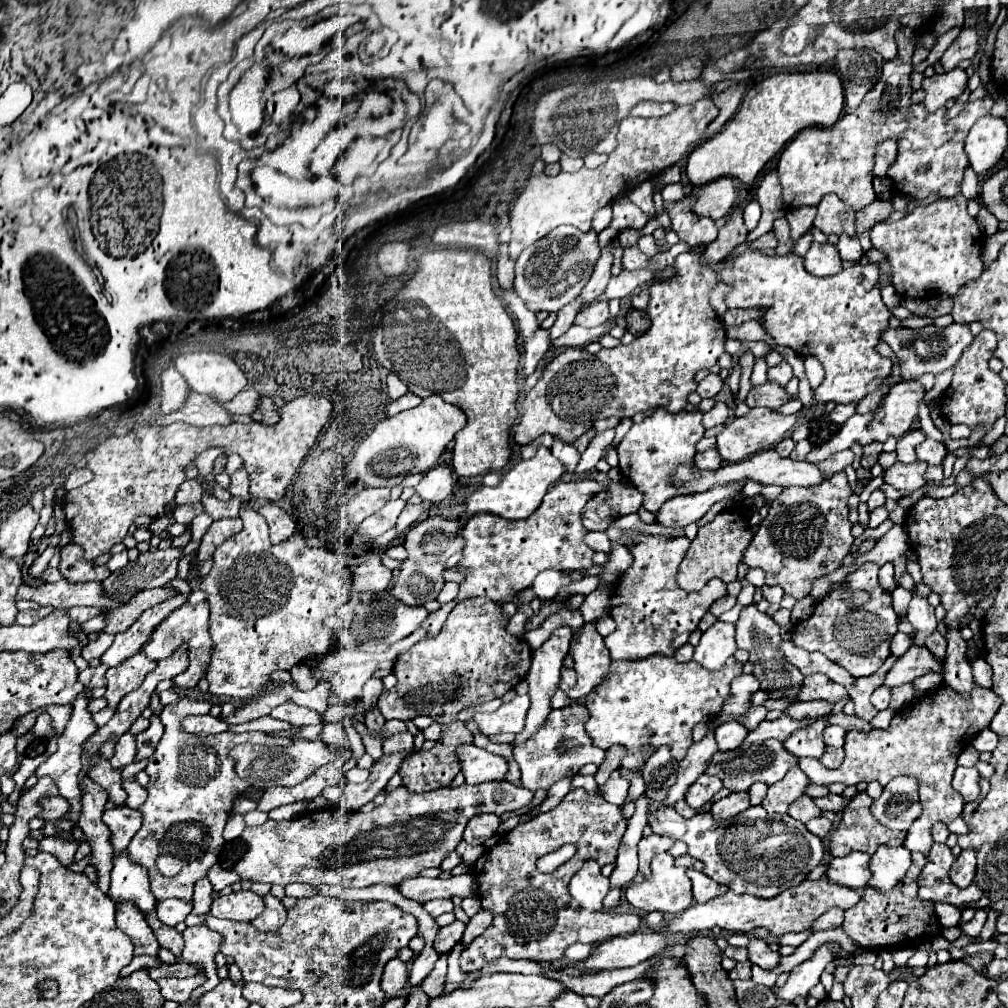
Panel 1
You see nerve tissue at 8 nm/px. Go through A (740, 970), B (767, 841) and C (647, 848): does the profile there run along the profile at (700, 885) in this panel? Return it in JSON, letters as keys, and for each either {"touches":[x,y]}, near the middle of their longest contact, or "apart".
{"A":"apart","B":{"touches":[715,881]},"C":"apart"}

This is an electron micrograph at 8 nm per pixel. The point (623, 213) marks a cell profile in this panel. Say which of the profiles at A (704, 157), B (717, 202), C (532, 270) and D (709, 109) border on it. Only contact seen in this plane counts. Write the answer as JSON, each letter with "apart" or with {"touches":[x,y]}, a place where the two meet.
{"A":"apart","B":"apart","C":{"touches":[597,241]},"D":{"touches":[618,198]}}

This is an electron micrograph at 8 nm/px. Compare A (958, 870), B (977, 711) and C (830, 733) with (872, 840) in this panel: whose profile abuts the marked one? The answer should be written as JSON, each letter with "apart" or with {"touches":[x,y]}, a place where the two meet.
{"A":"apart","B":{"touches":[904,838]},"C":"apart"}

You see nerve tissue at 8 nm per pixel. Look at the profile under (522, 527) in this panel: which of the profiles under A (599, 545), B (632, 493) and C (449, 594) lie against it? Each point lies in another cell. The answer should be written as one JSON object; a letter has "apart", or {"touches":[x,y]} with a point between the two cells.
{"A":{"touches":[586,544]},"B":{"touches":[589,499]},"C":{"touches":[455,597]}}

